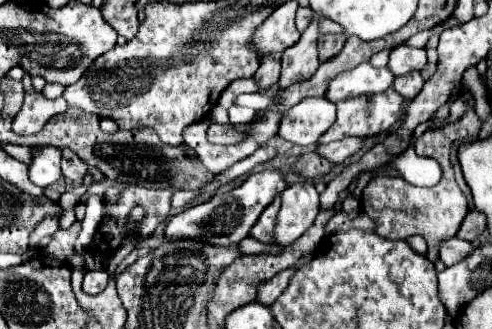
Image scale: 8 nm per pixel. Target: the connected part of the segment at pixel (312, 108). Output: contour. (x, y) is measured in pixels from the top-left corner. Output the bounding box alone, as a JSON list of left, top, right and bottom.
[279,98,335,146]

